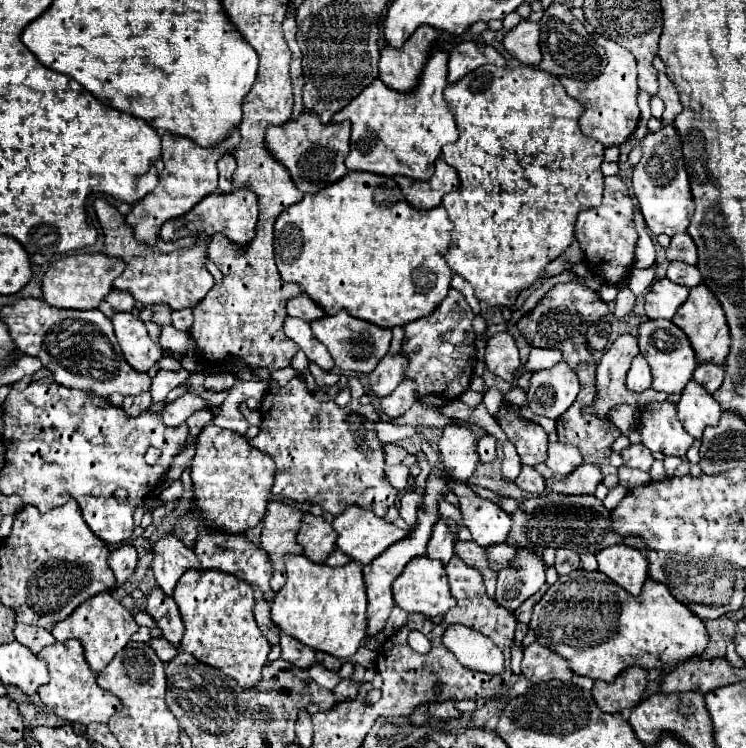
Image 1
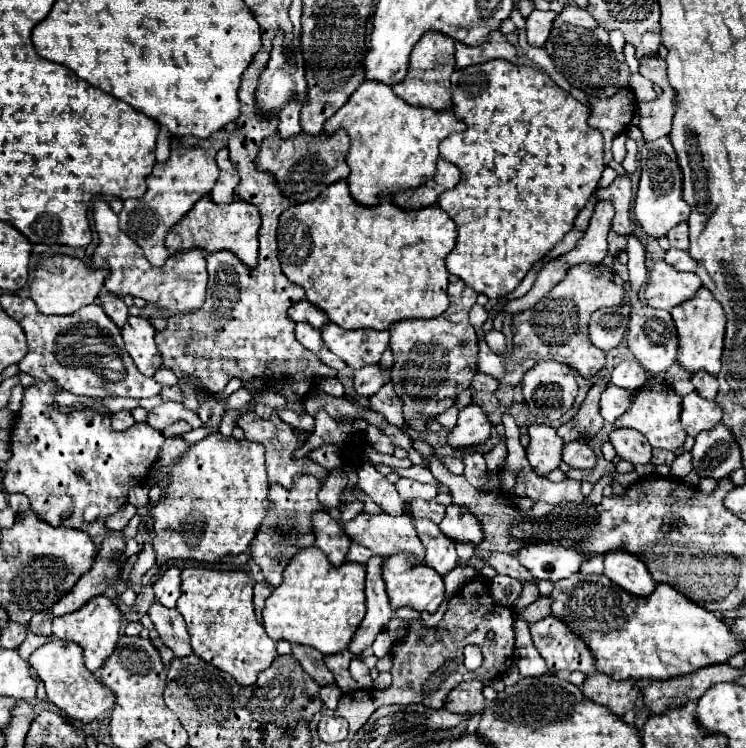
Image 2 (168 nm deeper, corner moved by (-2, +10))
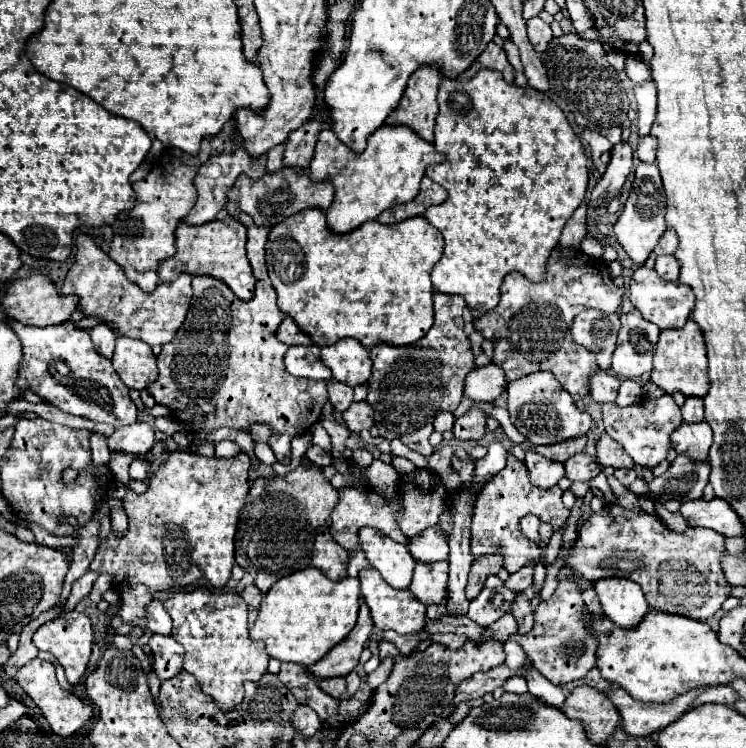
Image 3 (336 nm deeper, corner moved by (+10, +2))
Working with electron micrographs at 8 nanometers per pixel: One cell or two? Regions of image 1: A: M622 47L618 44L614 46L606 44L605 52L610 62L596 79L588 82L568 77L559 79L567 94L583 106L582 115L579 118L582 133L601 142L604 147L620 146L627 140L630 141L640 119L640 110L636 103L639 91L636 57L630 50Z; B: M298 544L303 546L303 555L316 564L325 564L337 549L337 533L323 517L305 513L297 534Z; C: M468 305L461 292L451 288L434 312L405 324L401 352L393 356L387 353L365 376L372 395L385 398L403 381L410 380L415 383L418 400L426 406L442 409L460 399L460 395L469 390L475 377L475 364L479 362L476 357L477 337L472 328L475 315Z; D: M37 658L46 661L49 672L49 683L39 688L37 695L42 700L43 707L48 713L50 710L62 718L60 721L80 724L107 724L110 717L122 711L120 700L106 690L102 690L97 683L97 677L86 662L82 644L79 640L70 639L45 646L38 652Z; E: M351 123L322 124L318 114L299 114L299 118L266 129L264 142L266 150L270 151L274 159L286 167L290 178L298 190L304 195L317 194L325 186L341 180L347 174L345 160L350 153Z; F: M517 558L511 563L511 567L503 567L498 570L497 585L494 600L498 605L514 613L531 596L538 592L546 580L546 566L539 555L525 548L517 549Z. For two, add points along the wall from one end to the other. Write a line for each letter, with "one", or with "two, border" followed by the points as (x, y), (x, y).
A: one
B: one
C: two, border (401, 350), (407, 360), (403, 371), (405, 379)
D: one
E: one
F: one

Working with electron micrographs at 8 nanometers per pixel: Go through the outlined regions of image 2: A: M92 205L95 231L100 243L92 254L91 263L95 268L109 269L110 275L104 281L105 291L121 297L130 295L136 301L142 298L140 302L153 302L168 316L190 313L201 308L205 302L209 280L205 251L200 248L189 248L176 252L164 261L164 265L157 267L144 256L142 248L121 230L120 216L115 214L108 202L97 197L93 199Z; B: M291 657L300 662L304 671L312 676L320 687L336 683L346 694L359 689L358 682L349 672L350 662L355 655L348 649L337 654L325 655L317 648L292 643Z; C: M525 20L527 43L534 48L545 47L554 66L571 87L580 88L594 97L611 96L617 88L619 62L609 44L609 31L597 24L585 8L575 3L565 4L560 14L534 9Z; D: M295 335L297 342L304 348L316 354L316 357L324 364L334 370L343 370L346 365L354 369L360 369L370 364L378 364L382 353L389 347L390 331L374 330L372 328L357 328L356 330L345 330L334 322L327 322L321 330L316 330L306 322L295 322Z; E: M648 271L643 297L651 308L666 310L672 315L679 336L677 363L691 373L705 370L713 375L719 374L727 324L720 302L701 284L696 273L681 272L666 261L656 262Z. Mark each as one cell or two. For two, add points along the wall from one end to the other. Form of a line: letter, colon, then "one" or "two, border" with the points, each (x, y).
A: one
B: two, border (325, 655), (324, 663), (335, 682)
C: two, border (557, 14), (552, 21), (545, 46)
D: two, border (321, 330), (320, 334), (323, 343), (346, 364)
E: two, border (702, 285), (693, 295), (676, 304), (669, 311)

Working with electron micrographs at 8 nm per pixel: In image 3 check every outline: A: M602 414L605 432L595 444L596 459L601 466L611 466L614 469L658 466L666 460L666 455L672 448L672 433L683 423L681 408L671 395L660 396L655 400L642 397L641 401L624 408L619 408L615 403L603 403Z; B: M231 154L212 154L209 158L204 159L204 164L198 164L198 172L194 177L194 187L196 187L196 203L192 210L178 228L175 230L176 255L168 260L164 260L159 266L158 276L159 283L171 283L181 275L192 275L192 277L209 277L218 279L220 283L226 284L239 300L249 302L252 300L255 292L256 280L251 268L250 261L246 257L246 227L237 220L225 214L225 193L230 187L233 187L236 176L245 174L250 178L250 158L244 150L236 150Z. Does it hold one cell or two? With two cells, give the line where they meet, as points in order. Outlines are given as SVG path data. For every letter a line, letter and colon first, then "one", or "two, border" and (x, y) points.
A: two, border (605, 430), (623, 447), (635, 465)
B: two, border (224, 213), (219, 218), (199, 225), (188, 224), (182, 221)

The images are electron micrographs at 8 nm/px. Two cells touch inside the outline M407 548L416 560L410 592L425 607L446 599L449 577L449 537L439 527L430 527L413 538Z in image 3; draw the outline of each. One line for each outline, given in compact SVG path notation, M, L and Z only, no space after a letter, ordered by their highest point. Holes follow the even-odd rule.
M430 527L409 538L407 548L417 563L429 564L449 559L449 537L439 527Z
M448 560L429 564L417 563L409 587L410 592L425 607L440 604L447 596L448 577Z

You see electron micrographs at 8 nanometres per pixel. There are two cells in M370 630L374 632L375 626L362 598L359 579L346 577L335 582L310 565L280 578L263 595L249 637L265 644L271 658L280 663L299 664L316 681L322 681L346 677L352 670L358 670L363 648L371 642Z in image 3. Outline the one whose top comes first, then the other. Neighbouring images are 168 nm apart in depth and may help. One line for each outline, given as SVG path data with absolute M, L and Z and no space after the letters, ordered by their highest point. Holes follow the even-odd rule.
M310 565L309 568L280 578L263 595L256 623L249 629L249 637L265 644L268 656L280 660L280 663L310 667L355 628L361 598L357 577L346 577L335 582Z
M363 598L360 600L357 624L342 642L331 651L327 652L319 662L305 667L306 672L311 674L316 681L326 680L334 677L346 677L352 670L358 670L363 648L371 642L370 630L374 632L375 626L372 623L372 616L369 615L368 606Z

